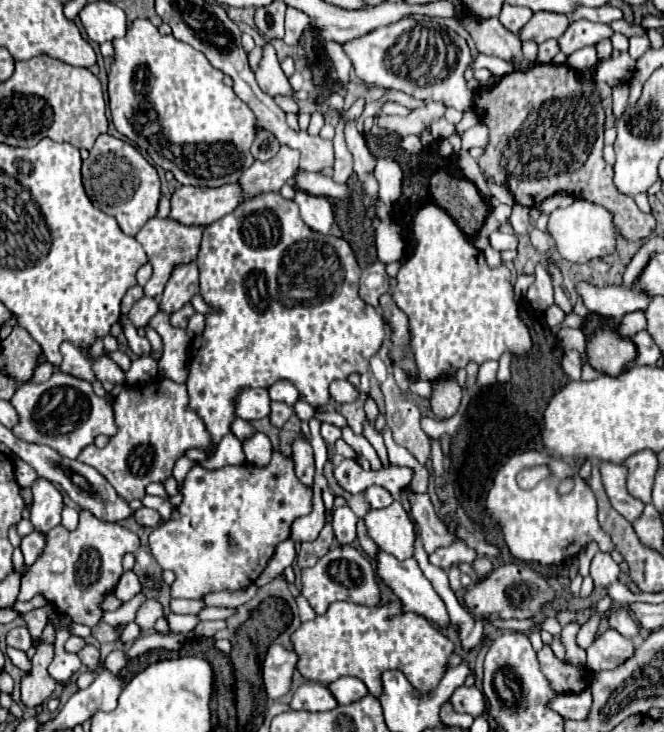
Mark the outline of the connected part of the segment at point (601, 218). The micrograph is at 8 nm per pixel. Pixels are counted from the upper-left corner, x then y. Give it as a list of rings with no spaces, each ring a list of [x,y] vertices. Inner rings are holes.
[[[576,200],[568,208],[558,208],[550,214],[548,220],[548,234],[552,236],[558,252],[562,258],[574,264],[584,264],[594,258],[602,258],[614,250],[616,228],[612,226],[612,216],[602,206],[590,204],[586,200]]]

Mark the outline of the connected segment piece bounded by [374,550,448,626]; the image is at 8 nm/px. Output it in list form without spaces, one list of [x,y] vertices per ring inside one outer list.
[[[378,550],[374,562],[376,562],[376,574],[378,574],[378,578],[402,600],[402,604],[404,604],[406,610],[416,612],[416,614],[424,616],[426,620],[436,622],[440,626],[448,624],[448,612],[446,612],[446,606],[444,606],[442,598],[434,592],[430,580],[426,580],[426,576],[422,576],[422,570],[418,568],[418,562],[414,558],[408,558],[408,560],[400,562],[394,556],[390,556],[388,552]]]

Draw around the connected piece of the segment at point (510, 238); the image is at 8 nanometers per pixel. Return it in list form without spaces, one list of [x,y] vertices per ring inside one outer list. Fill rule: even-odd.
[[[496,230],[496,232],[490,234],[490,246],[492,246],[494,250],[500,250],[500,252],[502,252],[502,250],[514,250],[516,244],[518,244],[518,238],[516,238],[514,234],[510,234],[510,232]]]

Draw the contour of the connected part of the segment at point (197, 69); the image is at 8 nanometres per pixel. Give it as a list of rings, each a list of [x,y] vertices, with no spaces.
[[[134,20],[126,36],[114,40],[112,46],[114,62],[108,72],[108,96],[116,130],[140,150],[148,152],[156,166],[172,172],[180,184],[224,186],[238,182],[238,176],[254,162],[250,146],[254,142],[256,116],[232,88],[224,86],[224,74],[216,70],[202,52],[174,36],[162,36],[150,20]]]

